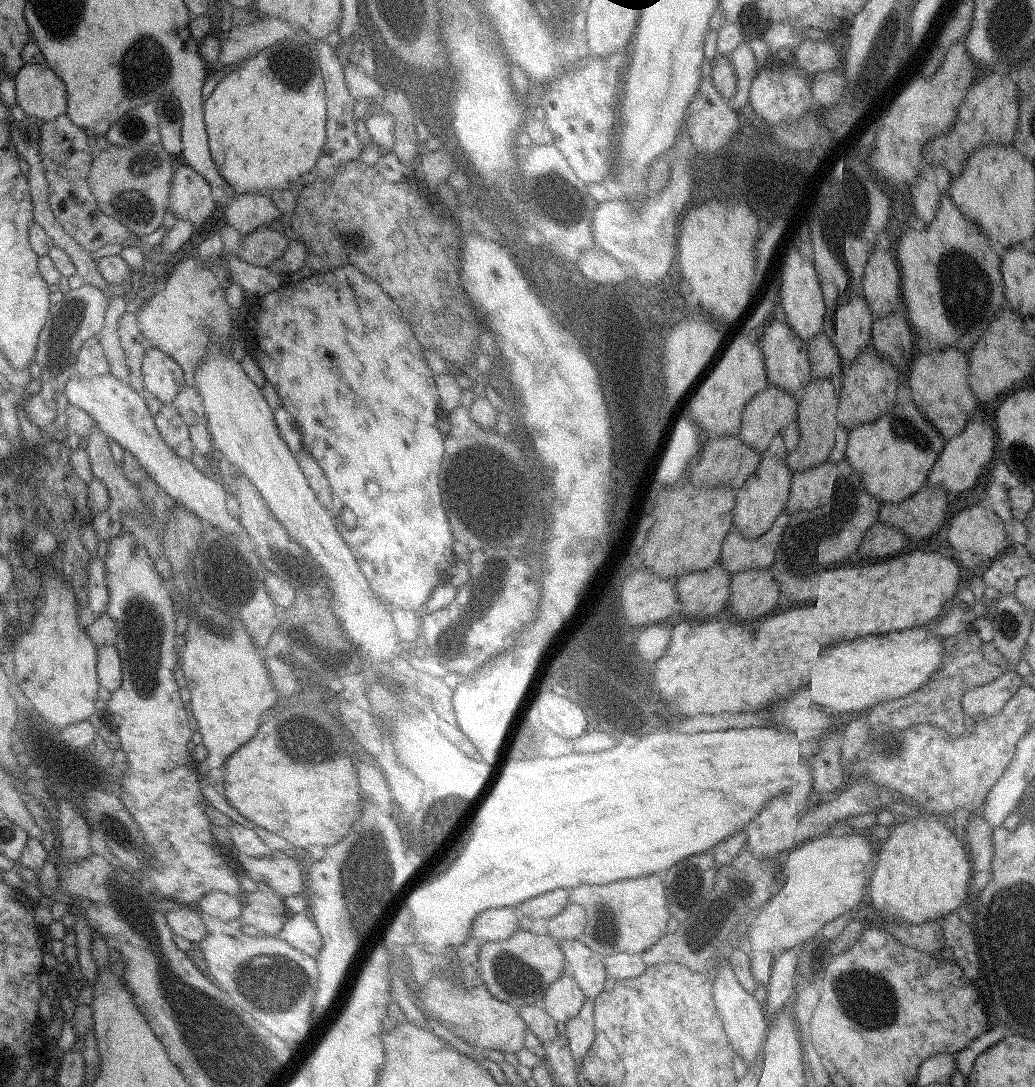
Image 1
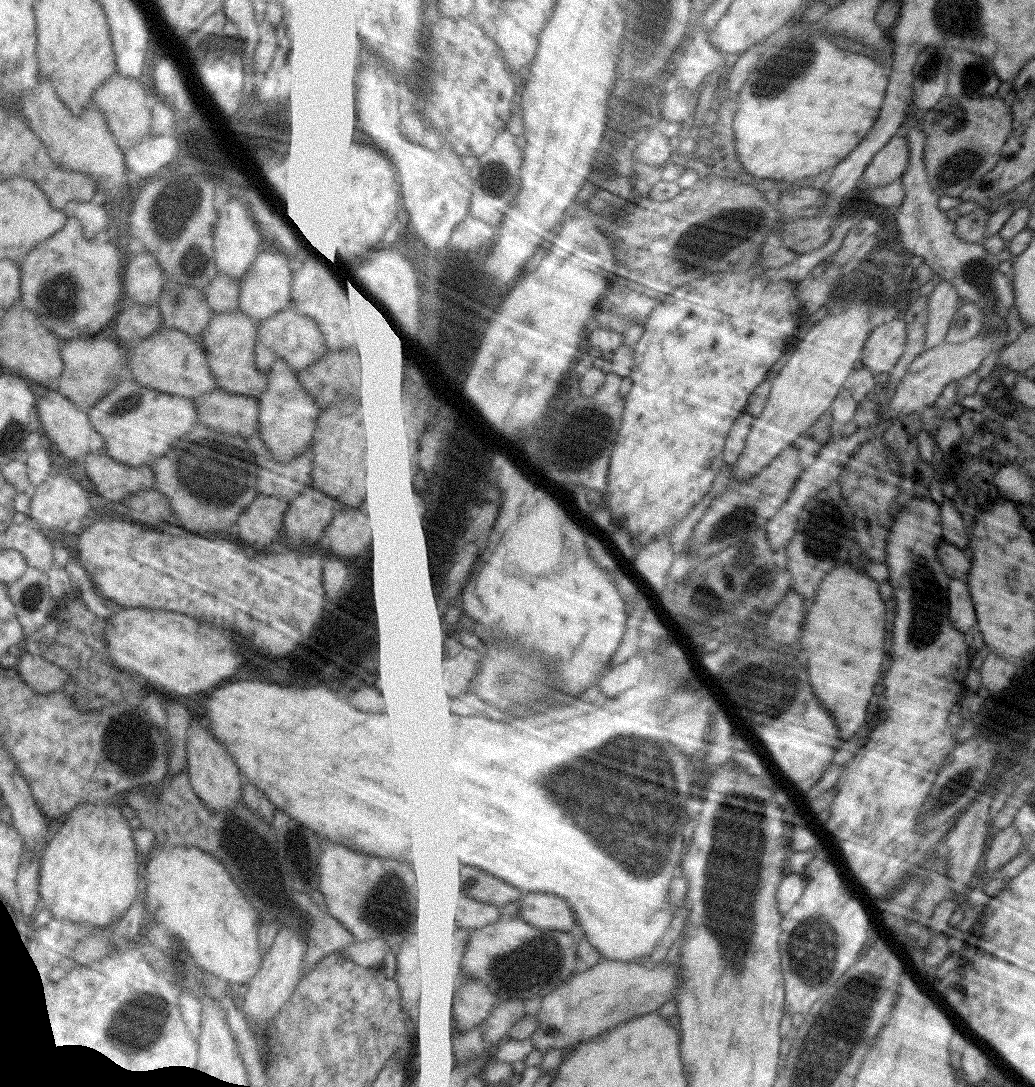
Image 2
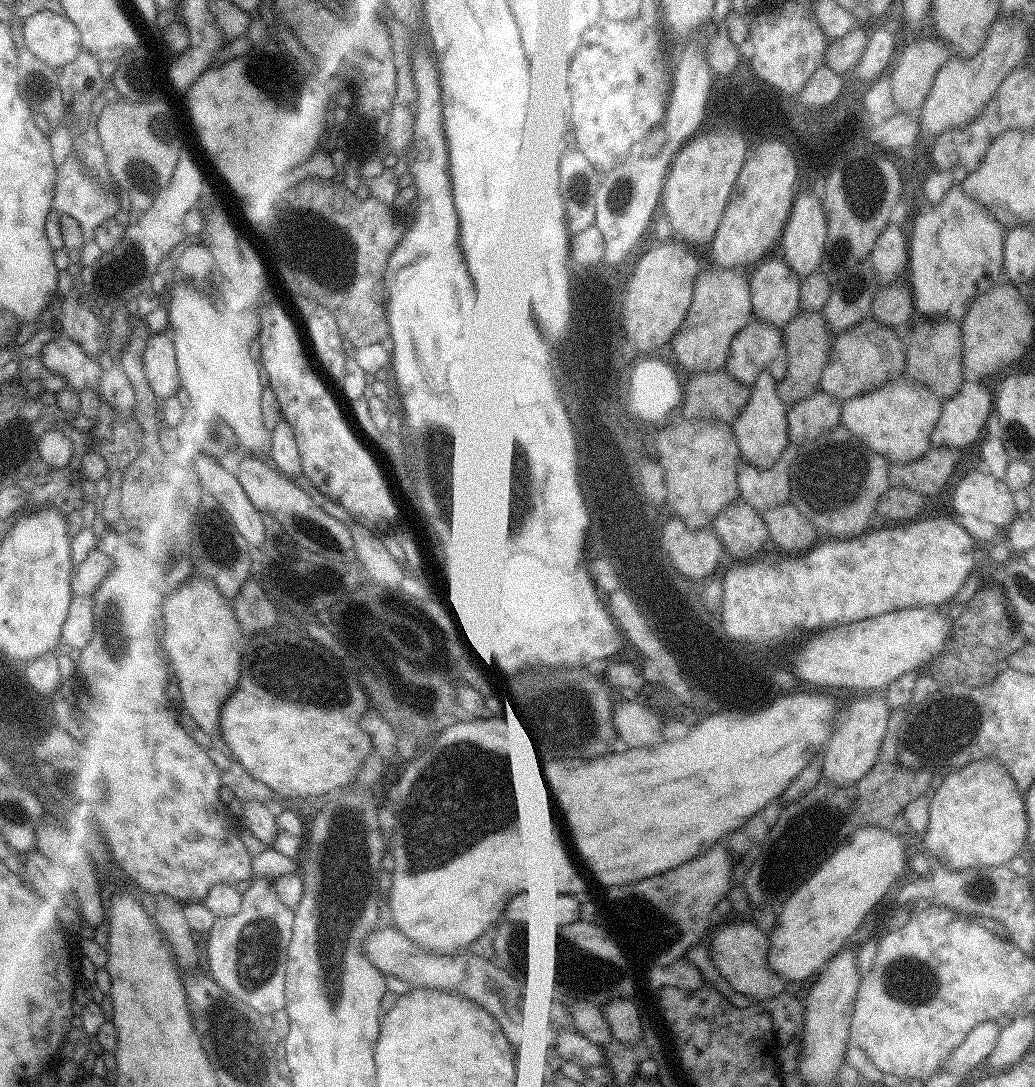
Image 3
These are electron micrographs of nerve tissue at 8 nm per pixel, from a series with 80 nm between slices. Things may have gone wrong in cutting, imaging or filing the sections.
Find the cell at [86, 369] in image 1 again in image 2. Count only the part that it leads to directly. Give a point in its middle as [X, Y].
[963, 326]

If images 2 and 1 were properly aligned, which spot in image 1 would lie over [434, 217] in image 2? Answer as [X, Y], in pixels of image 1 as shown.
[644, 263]

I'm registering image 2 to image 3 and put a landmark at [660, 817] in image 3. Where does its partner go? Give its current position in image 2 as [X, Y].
[367, 788]

